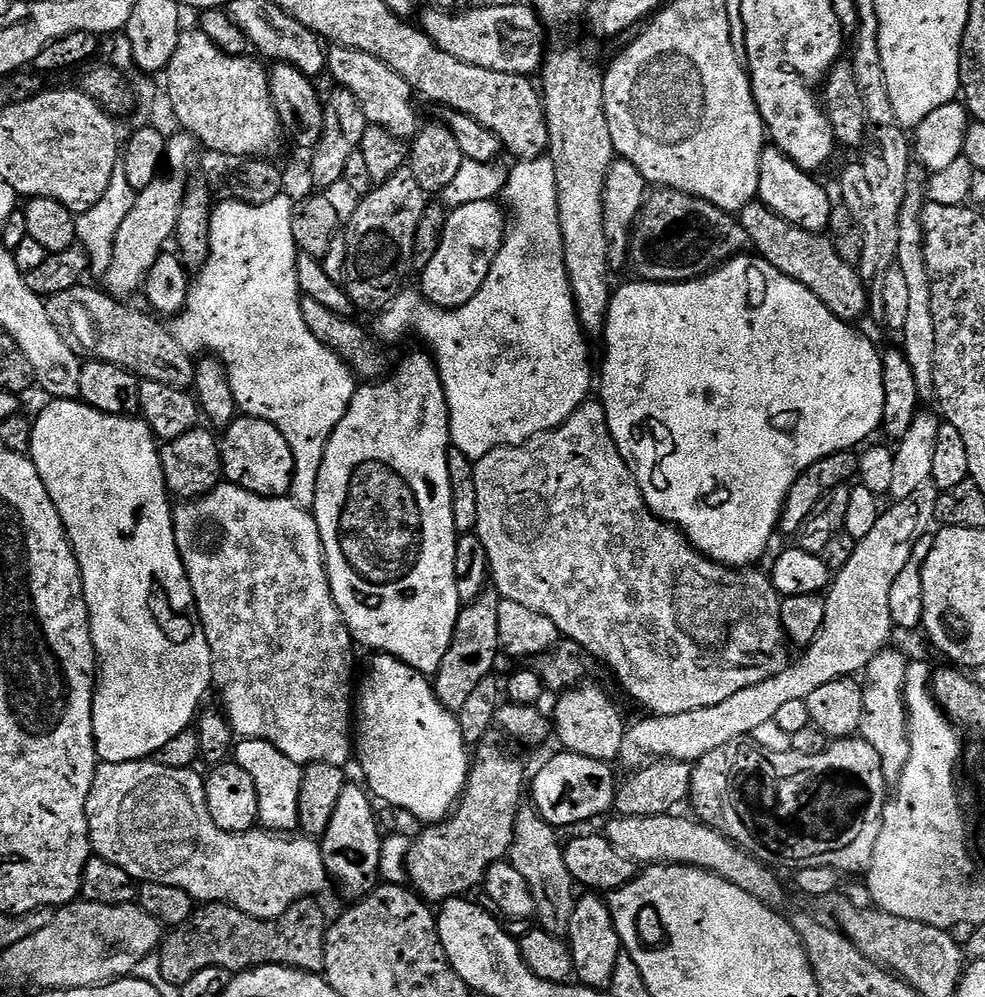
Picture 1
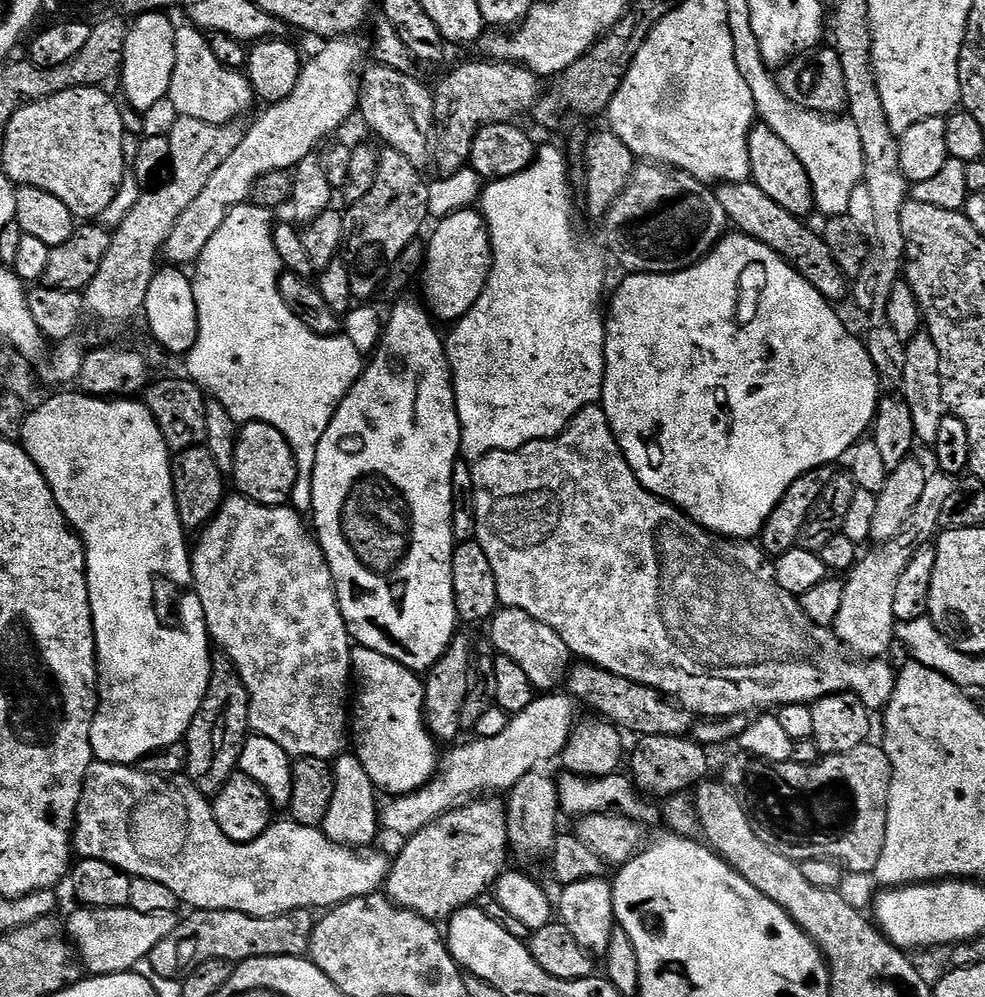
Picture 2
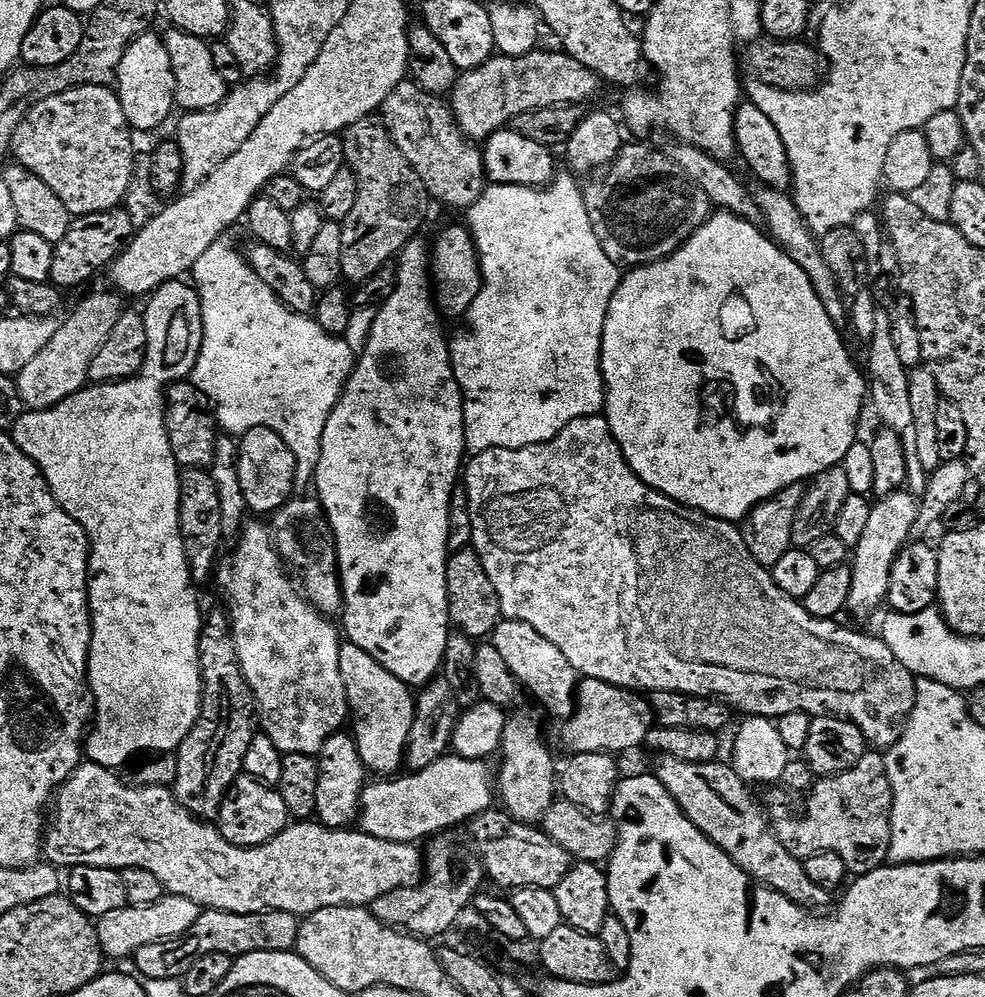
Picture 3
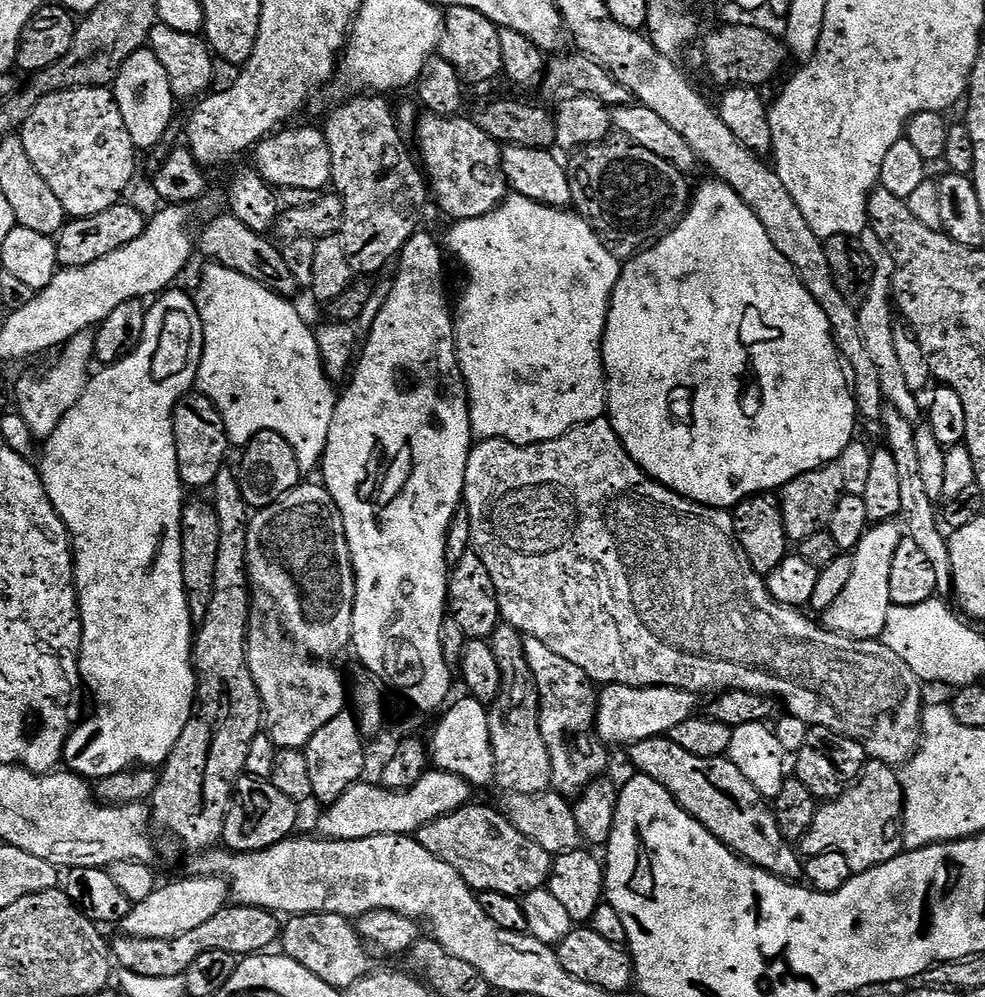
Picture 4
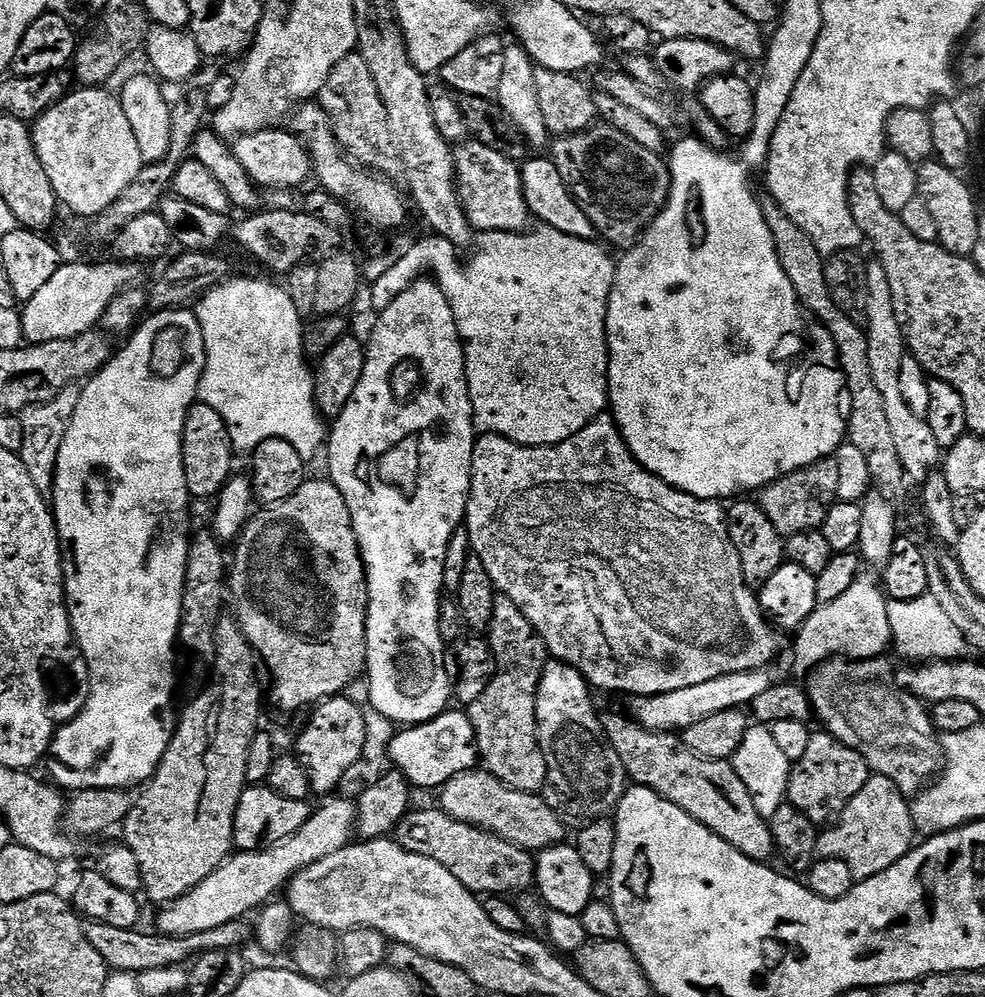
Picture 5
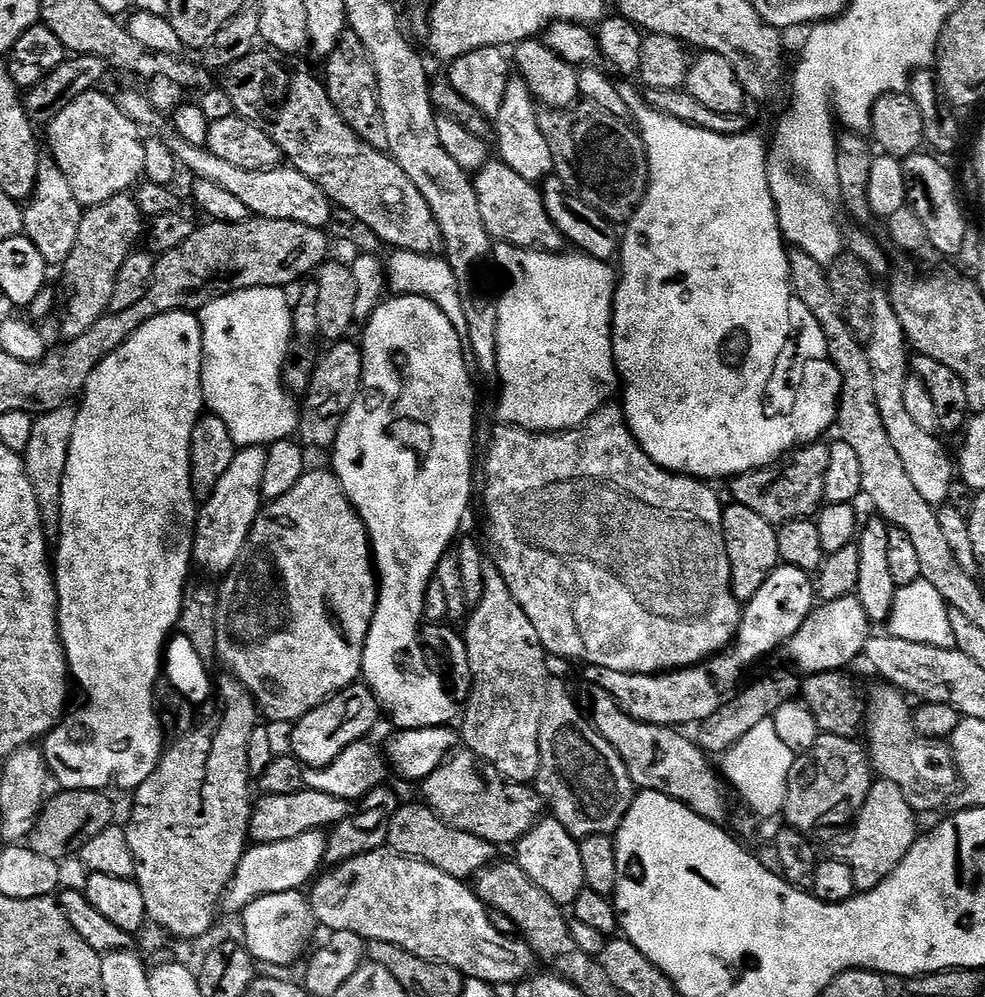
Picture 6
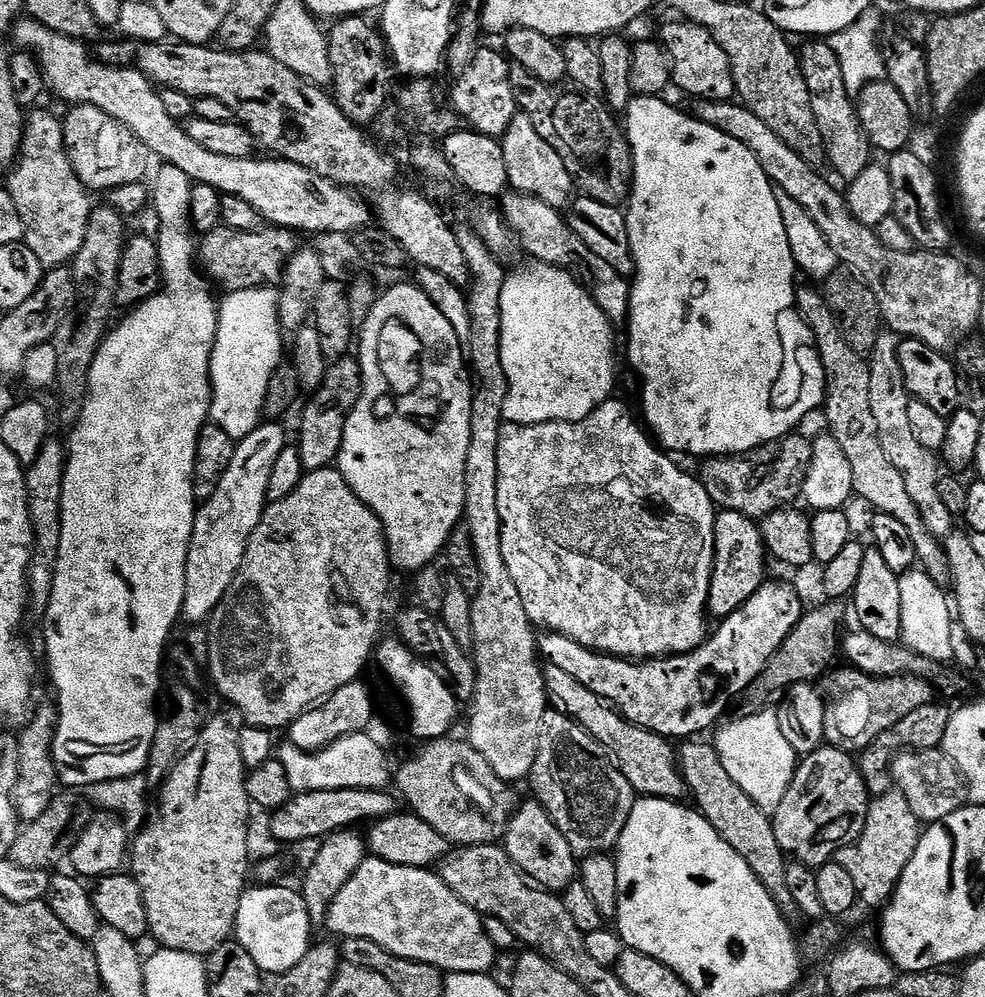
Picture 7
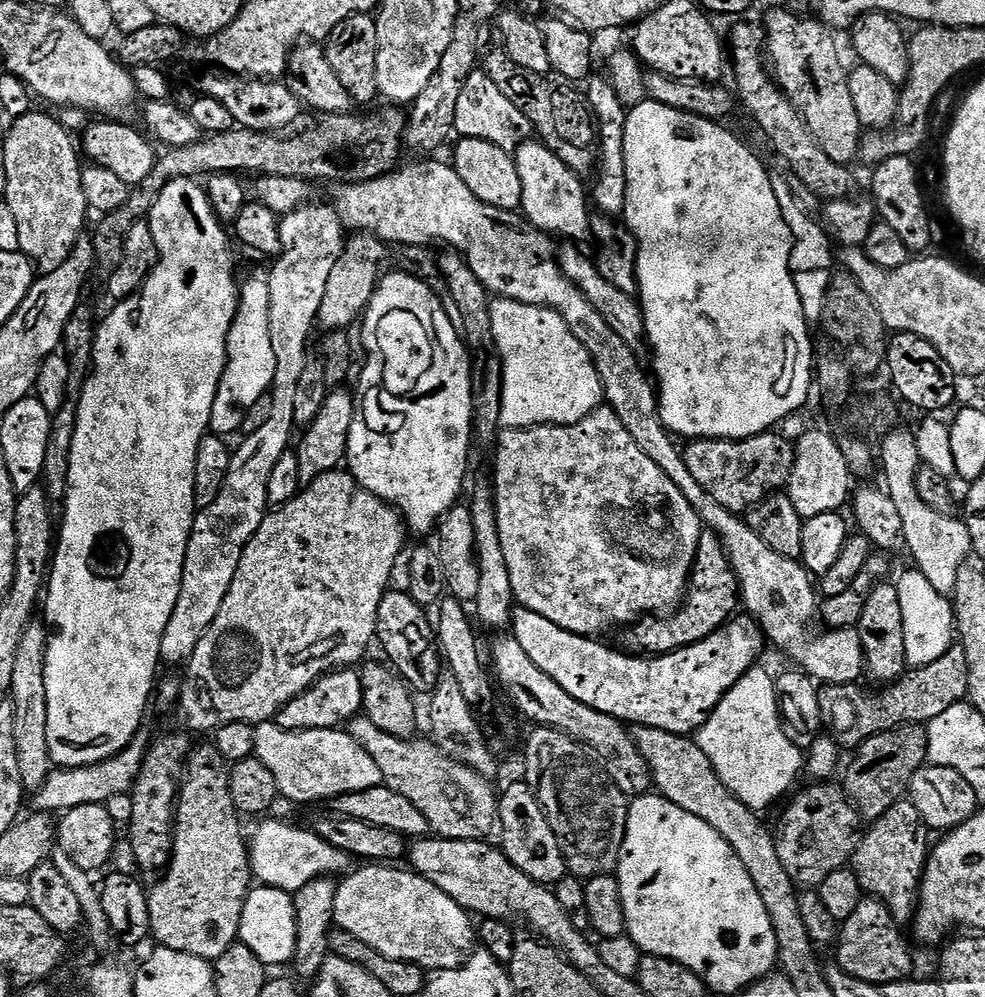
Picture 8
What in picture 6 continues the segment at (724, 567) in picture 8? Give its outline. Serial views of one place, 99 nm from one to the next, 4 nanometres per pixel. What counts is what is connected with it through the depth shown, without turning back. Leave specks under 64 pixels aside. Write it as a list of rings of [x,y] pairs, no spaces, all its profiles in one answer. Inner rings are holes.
[[[729,503],[722,514],[722,534],[724,535],[724,549],[726,558],[730,560],[730,586],[734,598],[746,602],[762,590],[762,582],[770,578],[770,574],[780,564],[778,554],[777,525],[766,522],[750,510],[745,504]]]

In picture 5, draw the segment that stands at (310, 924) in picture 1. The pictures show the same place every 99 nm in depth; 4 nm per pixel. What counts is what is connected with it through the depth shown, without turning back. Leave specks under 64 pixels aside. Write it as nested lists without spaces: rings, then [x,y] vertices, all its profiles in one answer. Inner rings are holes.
[[[231,920],[226,922],[226,926],[218,926],[214,930],[206,930],[202,934],[190,934],[189,936],[166,936],[152,932],[140,932],[139,927],[123,928],[122,926],[106,926],[95,922],[88,922],[84,925],[86,938],[90,940],[90,945],[94,946],[105,962],[108,964],[112,972],[130,972],[139,974],[146,970],[158,970],[159,968],[169,968],[175,964],[184,966],[193,958],[200,955],[201,952],[209,952],[210,950],[226,950],[227,948],[239,949],[240,944],[244,944],[250,940],[250,928],[244,920]]]

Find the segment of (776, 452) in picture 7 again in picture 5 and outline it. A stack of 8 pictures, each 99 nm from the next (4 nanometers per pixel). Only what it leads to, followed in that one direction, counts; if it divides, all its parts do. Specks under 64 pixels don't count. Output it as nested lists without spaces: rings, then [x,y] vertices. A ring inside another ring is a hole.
[[[835,458],[819,460],[805,468],[794,470],[765,488],[759,489],[758,503],[770,522],[774,522],[774,530],[782,537],[802,534],[806,530],[823,529],[826,514],[838,502],[838,462]]]

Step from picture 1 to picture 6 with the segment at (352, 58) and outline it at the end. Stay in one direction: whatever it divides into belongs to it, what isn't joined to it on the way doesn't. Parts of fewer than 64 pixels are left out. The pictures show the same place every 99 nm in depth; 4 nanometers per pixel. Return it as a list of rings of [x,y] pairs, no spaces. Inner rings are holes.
[[[492,158],[475,173],[474,183],[478,206],[482,210],[482,222],[486,222],[486,230],[493,241],[510,244],[514,248],[546,252],[558,252],[565,247],[564,235],[558,230],[558,226],[554,226],[554,222],[550,222],[541,189],[533,181],[510,170],[510,166],[506,166],[503,160]]]

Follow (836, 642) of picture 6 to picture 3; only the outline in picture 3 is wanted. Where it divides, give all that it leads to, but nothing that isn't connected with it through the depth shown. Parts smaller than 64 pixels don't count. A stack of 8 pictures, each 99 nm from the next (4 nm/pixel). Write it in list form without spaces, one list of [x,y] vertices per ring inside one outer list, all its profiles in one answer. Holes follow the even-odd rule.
[[[901,490],[889,496],[877,499],[870,510],[870,519],[862,533],[862,542],[854,550],[850,560],[852,569],[852,589],[848,599],[848,608],[864,616],[883,605],[888,598],[890,570],[904,545],[909,543],[912,527],[917,527],[920,519],[920,505],[917,497],[907,490]],[[585,679],[578,688],[578,707],[575,713],[563,721],[564,744],[569,753],[578,752],[610,752],[621,754],[631,748],[643,745],[648,738],[648,731],[654,726],[651,703],[643,695],[626,688],[615,688],[613,684],[607,684],[601,680]]]

